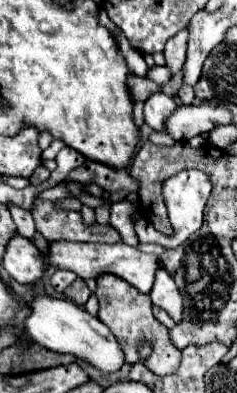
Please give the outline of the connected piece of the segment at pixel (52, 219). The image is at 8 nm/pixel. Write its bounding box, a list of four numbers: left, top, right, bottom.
[33,200,121,244]

